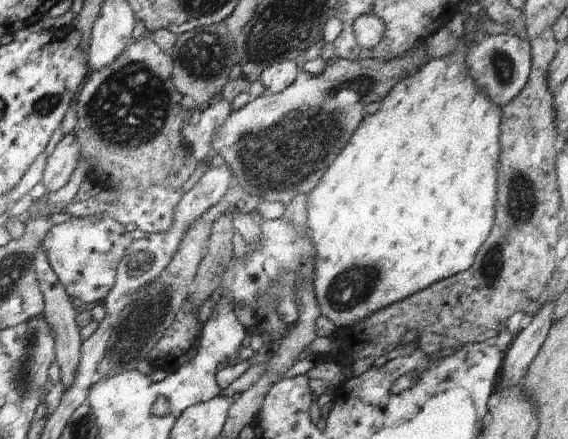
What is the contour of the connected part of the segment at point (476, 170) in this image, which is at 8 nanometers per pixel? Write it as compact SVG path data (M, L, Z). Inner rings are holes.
M477 25L477 31L471 32L463 40L459 40L459 45L455 52L443 56L443 58L435 58L429 59L426 64L419 66L419 70L407 76L407 78L403 78L399 84L393 86L391 88L391 92L383 98L383 102L381 102L381 107L375 114L367 115L367 118L360 123L359 128L355 130L355 134L351 136L351 140L343 146L343 150L339 152L339 156L333 160L333 164L327 168L327 172L321 180L319 180L319 184L317 187L313 188L312 192L309 192L308 196L308 222L307 222L307 230L309 236L311 238L311 242L313 242L313 246L315 247L316 254L314 259L314 276L312 284L314 285L314 294L316 296L316 300L318 302L318 307L320 308L321 314L323 316L329 318L331 322L333 322L336 326L336 330L341 330L342 328L353 326L357 324L357 321L361 322L361 320L365 320L367 316L371 316L371 314L375 314L375 312L379 312L379 310L383 310L383 308L387 308L387 306L391 306L391 304L395 304L395 302L399 302L400 300L405 300L405 298L409 298L409 296L413 296L416 292L421 292L421 290L425 290L425 288L429 288L431 284L435 284L436 282L440 282L440 280L448 279L449 277L459 275L461 272L468 270L475 262L475 256L477 252L481 250L484 246L485 240L491 234L491 230L493 229L493 224L495 223L495 204L497 203L497 192L498 192L498 178L497 178L497 168L500 158L500 125L501 125L501 116L502 110L500 106L497 106L495 102L491 102L487 96L485 96L485 92L473 82L473 78L471 78L471 74L469 74L469 68L467 68L465 62L465 48L469 48L471 46L471 41L475 41L475 34L477 32L483 32L483 34L488 34L484 30L480 29Z

